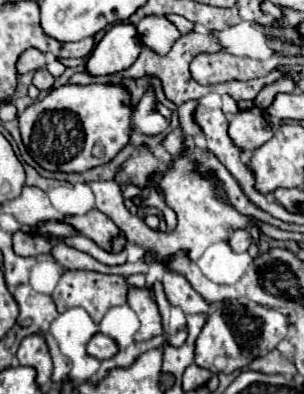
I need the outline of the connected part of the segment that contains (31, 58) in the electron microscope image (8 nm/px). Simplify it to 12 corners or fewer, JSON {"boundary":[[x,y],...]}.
{"boundary":[[26,49],[18,59],[18,73],[38,71],[46,65],[44,53]]}

